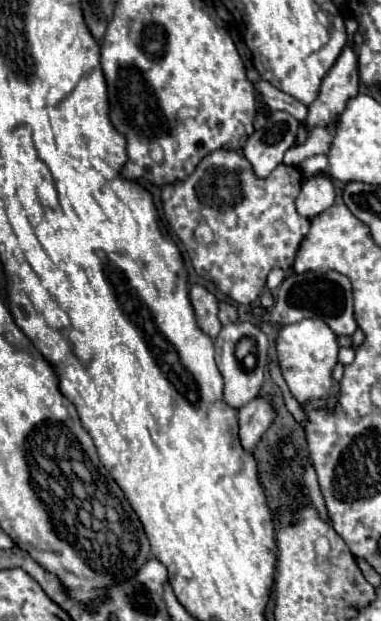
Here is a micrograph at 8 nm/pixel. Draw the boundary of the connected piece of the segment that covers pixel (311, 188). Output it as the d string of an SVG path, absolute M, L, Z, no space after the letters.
M312 175L304 179L300 195L296 197L296 209L300 215L312 219L314 215L326 211L334 205L336 189L326 175Z

